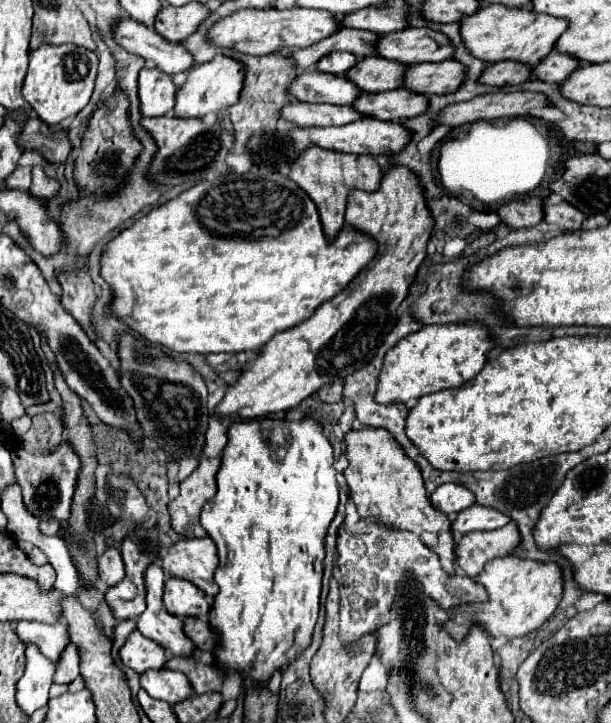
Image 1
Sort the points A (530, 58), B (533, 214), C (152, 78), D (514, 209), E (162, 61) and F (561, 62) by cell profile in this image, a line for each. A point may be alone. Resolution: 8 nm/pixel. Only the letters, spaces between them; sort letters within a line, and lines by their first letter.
A
B D
C
E
F

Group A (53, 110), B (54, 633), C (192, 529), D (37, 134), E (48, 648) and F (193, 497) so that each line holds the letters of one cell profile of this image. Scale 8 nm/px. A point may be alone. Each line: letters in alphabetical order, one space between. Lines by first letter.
A
B E
C F
D

